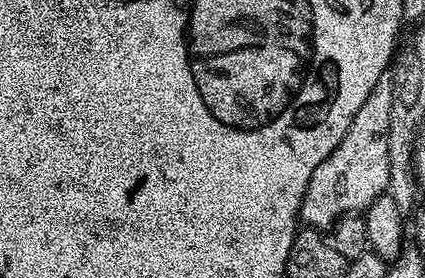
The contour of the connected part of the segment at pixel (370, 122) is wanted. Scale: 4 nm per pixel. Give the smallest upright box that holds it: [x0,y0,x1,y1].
[300,73,393,229]

